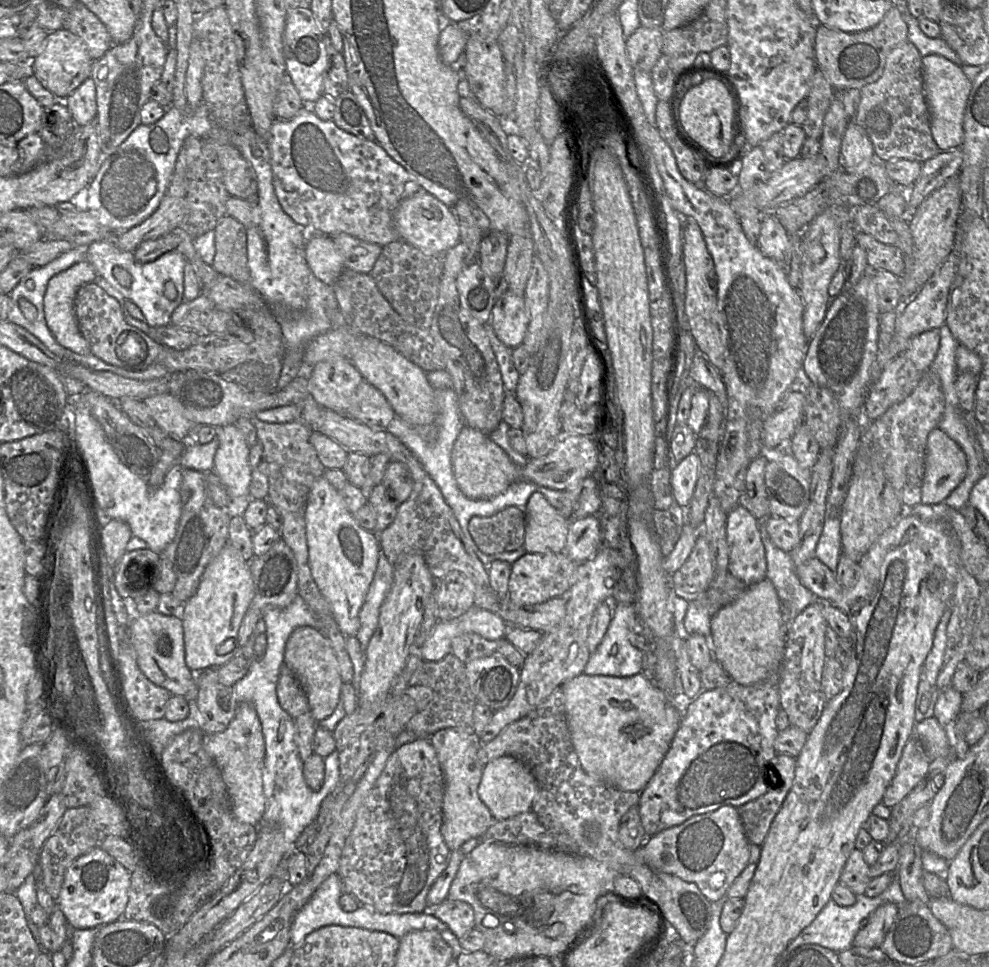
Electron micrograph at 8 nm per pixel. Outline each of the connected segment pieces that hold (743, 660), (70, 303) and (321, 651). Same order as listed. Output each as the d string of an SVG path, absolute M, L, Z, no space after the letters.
M768 578L747 586L739 598L722 606L710 621L713 656L729 677L741 685L756 684L779 671L789 627L782 602Z
M89 261L75 263L49 280L44 295L44 314L48 328L60 345L79 355L91 355L91 351L78 327L74 299L78 289L86 283L93 282L97 275Z
M297 627L286 642L284 664L295 675L305 692L313 718L320 722L330 716L340 700L343 681L329 639L313 627Z

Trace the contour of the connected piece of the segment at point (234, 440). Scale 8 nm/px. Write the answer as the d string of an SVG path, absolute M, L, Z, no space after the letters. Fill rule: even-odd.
M235 424L217 428L219 446L212 473L227 489L231 498L248 496L251 480L249 446Z

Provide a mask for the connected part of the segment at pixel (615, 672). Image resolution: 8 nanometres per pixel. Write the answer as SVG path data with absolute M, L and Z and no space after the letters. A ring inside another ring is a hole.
M616 603L612 609L611 621L607 632L595 652L590 653L588 662L584 668L586 675L604 675L614 677L629 677L639 674L643 671L642 659L644 651L634 646L629 637L640 635L645 632L645 639L651 650L651 639L644 628L633 603Z

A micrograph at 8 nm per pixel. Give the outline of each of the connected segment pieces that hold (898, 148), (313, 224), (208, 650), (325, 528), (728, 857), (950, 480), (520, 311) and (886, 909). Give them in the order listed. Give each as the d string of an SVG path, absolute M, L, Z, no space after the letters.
M906 41L888 54L883 74L877 81L840 92L848 124L856 124L866 131L874 154L882 161L905 159L922 163L940 152L930 130L922 57L912 43Z
M304 106L288 121L275 120L267 141L273 186L284 212L312 233L328 236L346 233L382 247L401 240L394 224L394 212L403 200L423 195L426 190L379 143L345 132L333 120L321 120L310 107Z
M229 543L206 566L195 594L183 604L185 662L193 672L217 668L240 654L238 631L254 597L248 562Z
M318 477L308 494L306 510L306 539L309 553L309 567L312 577L330 605L332 617L339 630L346 637L355 637L359 627L359 611L373 579L379 557L379 541L375 533L361 528L347 508L339 491L326 478Z
M722 806L647 838L634 854L639 863L695 884L713 903L726 898L728 888L747 865L749 842L738 810L733 806Z
M941 429L932 430L927 439L921 502L944 503L966 473L967 460L960 446Z
M509 291L492 309L490 325L498 339L511 349L523 344L528 322L524 296Z
M886 903L879 906L869 917L866 926L860 929L853 947L879 948L898 913L897 905Z

